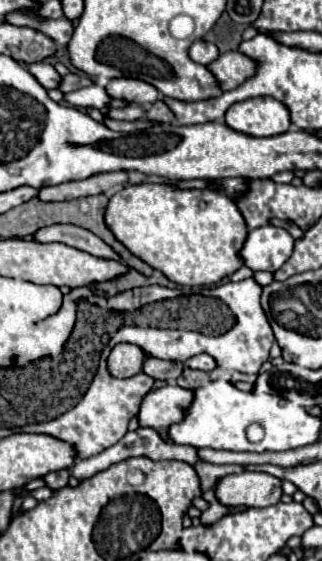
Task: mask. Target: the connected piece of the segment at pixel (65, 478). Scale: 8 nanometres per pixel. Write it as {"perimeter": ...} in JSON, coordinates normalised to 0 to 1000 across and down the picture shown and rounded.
{"perimeter":[[[214,838],[152,841],[146,848],[134,848],[134,856],[146,859],[146,866],[152,866],[152,870],[165,870],[165,873],[183,873],[183,870],[208,866],[208,859],[214,859]]]}

